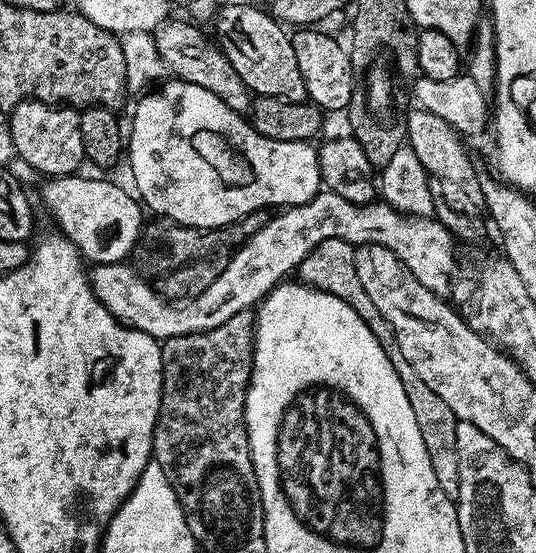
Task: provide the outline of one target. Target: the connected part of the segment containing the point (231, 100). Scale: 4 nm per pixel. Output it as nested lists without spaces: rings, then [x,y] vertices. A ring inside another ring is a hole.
[[[166,20],[158,26],[153,34],[154,42],[158,46],[159,56],[166,65],[168,73],[174,79],[199,84],[199,88],[207,88],[227,104],[227,108],[238,112],[248,111],[251,105],[251,92],[243,84],[239,72],[231,68],[231,60],[222,52],[212,37],[207,38],[200,25],[192,21],[173,22]]]

